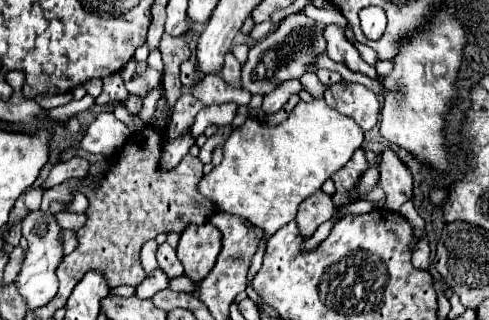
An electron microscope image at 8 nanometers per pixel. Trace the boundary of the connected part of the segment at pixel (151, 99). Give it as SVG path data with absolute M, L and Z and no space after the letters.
M154 88L154 90L150 90L150 92L146 94L146 98L144 98L144 106L142 106L142 112L140 112L140 118L142 118L142 120L150 120L150 118L152 118L160 94L162 94L160 88Z

